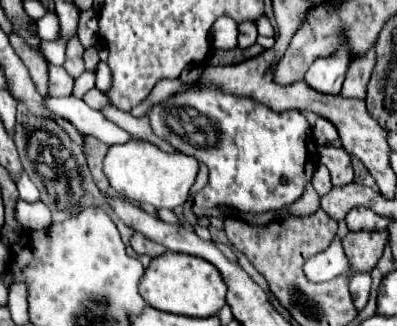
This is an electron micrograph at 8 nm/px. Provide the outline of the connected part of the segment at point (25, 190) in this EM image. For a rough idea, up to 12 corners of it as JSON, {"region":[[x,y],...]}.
{"region":[[21,170],[17,188],[27,202],[37,200],[37,188]]}

